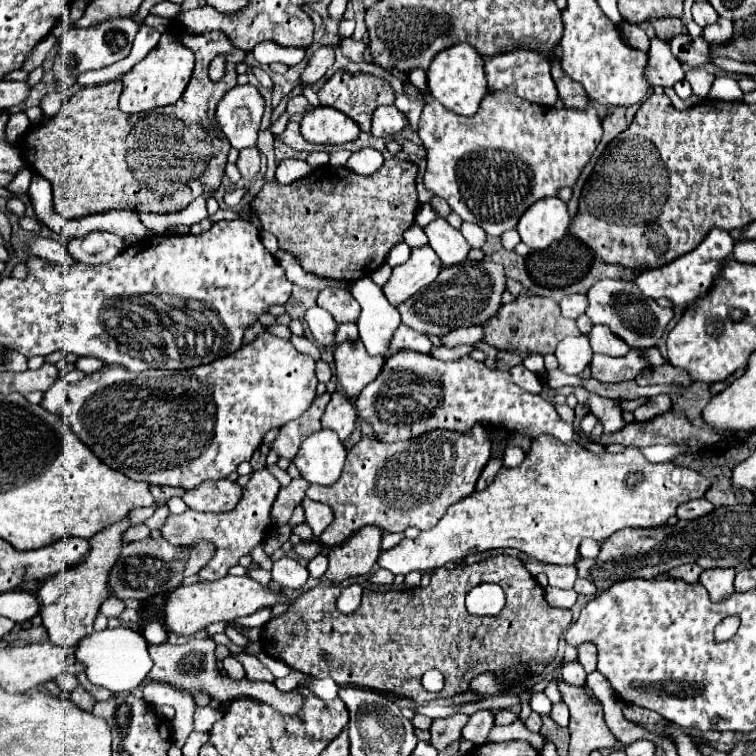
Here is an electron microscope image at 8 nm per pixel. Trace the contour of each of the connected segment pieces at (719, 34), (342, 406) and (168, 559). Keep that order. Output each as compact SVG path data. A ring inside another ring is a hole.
M719 19L715 25L703 29L705 41L715 43L715 45L731 43L733 41L733 33L735 33L735 27L733 27L733 23L729 19Z
M341 391L333 393L331 403L327 405L327 409L321 417L321 425L325 429L333 429L339 435L339 439L343 441L353 433L355 421L357 421L357 415L355 415L353 403Z
M147 537L135 543L127 543L121 549L121 555L113 569L109 571L109 591L111 595L119 597L121 601L137 599L147 601L155 595L165 595L175 591L181 581L189 575L195 575L205 561L213 557L213 545L211 543L199 543L197 547L173 547L165 543L165 539Z

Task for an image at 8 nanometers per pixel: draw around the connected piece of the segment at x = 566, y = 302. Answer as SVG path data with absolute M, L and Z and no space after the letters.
M565 295L559 305L561 305L563 317L567 317L567 319L577 319L579 315L585 313L587 295Z

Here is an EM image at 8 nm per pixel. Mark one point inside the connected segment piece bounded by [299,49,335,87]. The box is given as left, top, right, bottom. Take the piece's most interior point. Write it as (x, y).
(322, 59)

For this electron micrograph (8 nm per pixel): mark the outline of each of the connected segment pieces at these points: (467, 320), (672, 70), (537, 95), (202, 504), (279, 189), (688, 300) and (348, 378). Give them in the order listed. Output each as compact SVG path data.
M465 259L459 265L443 267L439 277L429 287L425 287L425 291L419 291L411 299L399 303L397 309L405 325L413 327L419 333L433 333L439 337L461 325L471 325L471 323L483 325L501 307L497 299L501 299L503 289L505 289L505 275L499 263Z
M651 39L651 47L647 51L647 67L645 81L649 87L673 87L673 83L683 79L683 69L679 59L671 53L669 43L661 39Z
M513 49L485 61L489 91L509 91L521 99L551 107L557 101L557 89L551 79L551 59L533 49Z
M221 479L221 481L203 481L193 491L187 491L183 495L183 501L197 511L213 511L213 513L225 513L231 511L239 499L241 499L241 485L237 481Z
M399 159L385 161L383 167L369 177L353 175L353 171L349 171L347 167L335 169L325 165L315 169L309 177L297 179L291 185L277 185L275 181L265 183L263 189L257 193L253 207L259 213L263 229L273 233L279 239L279 247L295 255L305 271L325 279L355 281L361 277L369 277L375 269L379 269L385 263L391 247L403 241L405 227L413 225L415 209L419 205L415 177L417 167Z
M713 227L709 231L709 235L687 255L681 255L679 259L675 259L673 263L665 265L665 267L657 267L657 269L645 269L641 271L641 275L637 279L633 279L637 285L641 285L641 291L645 291L645 295L659 299L659 297L667 297L673 301L673 305L691 305L701 293L705 293L713 279L717 277L717 273L721 271L723 263L731 257L733 251L733 239L725 229Z
M359 339L343 341L335 349L335 373L349 397L357 397L365 385L377 379L383 365L385 359L381 355L369 355Z

